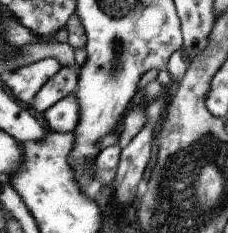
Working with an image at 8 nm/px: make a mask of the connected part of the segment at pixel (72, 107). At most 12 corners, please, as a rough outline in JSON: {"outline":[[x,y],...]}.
{"outline":[[75,94],[42,115],[49,130],[68,134],[77,127],[80,105]]}

